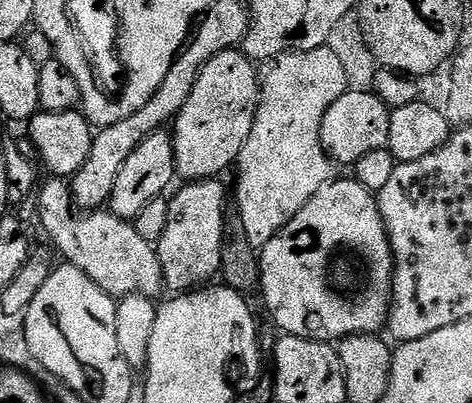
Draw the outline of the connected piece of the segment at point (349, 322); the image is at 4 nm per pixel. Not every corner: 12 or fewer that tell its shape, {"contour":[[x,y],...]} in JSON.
{"contour":[[332,179],[259,252],[259,288],[291,329],[291,238],[321,238],[347,302],[333,334],[387,327],[395,260],[376,193]]}

